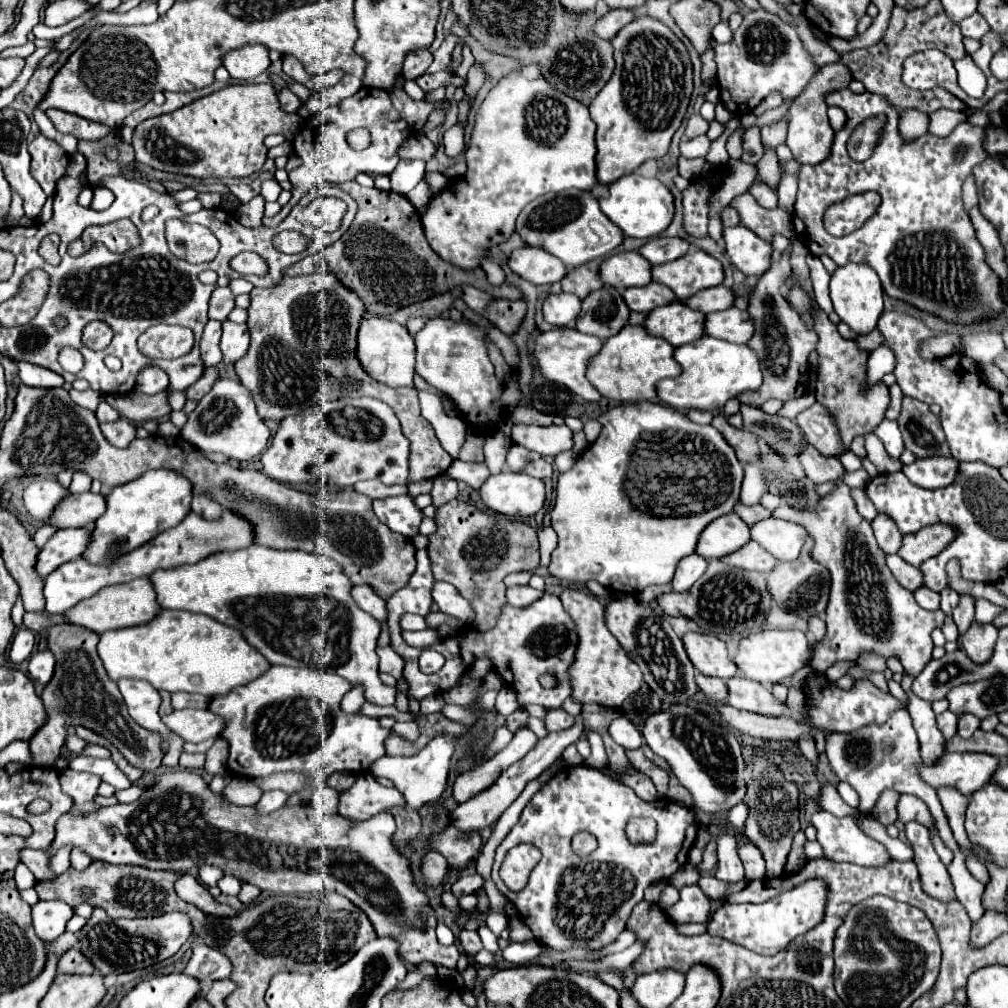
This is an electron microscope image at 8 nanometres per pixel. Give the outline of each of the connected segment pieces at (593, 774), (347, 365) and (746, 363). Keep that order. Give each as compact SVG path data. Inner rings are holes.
M585 765L561 769L551 781L547 781L525 805L517 825L509 831L509 835L501 841L501 845L495 851L495 863L493 863L493 881L499 887L501 893L509 897L511 903L519 909L519 915L523 923L533 931L535 939L539 943L549 945L555 951L565 951L571 947L583 947L583 949L599 949L611 941L625 929L625 923L631 915L631 909L637 905L637 901L643 899L643 891L647 885L657 881L667 881L681 865L687 863L689 847L693 845L697 837L699 823L695 819L693 809L687 809L679 803L673 803L669 799L659 801L643 801L635 795L633 789L625 787L623 783L607 777L599 769L591 769ZM633 817L649 817L657 823L657 837L651 843L631 843L625 829L629 819ZM577 831L589 831L597 837L599 847L595 853L587 857L577 857L571 851L571 837ZM517 843L533 843L541 849L543 859L539 865L531 871L529 883L523 891L511 891L499 877L499 861L503 861L503 855Z
M325 271L301 277L283 277L273 287L253 289L247 319L251 345L247 355L235 363L239 383L251 391L257 413L263 421L281 421L323 401L375 397L395 411L405 437L413 445L409 457L409 479L435 479L449 469L453 459L441 447L431 423L421 415L417 391L413 387L391 389L381 385L375 379L369 379L357 363L355 341L363 313L365 307L361 299L357 299L357 295L347 287L341 287L333 273Z
M703 335L695 343L675 349L675 361L683 373L677 379L665 379L657 383L657 399L677 411L721 411L723 405L743 391L753 391L761 385L761 369L755 351L747 345L733 345L721 339L709 339Z

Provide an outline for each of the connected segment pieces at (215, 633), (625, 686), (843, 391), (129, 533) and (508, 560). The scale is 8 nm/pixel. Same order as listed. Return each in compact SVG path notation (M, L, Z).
M171 609L159 611L149 623L101 633L97 653L111 681L143 679L157 691L201 693L209 699L229 693L269 669L269 661L249 647L239 631L207 615Z
M565 589L561 593L561 603L563 609L571 615L575 627L577 627L577 649L575 649L575 659L569 665L569 683L571 683L571 697L577 703L597 703L603 707L613 707L619 709L621 703L639 687L643 685L643 677L639 667L625 655L613 633L605 625L605 607L599 603L597 597L585 593L585 591L575 591L575 589Z
M812 298L811 315L813 315L813 329L819 335L817 353L819 353L819 371L815 384L816 400L827 407L829 415L835 417L835 425L839 429L843 447L849 449L853 437L869 433L869 429L875 429L877 423L883 421L885 409L889 405L889 389L883 383L873 385L869 391L861 391L861 383L865 381L865 363L867 353L859 351L853 341L847 341L839 335L837 327L827 319L827 315L821 311L815 298Z
M153 469L139 479L113 487L105 497L107 509L95 521L85 553L81 555L91 565L113 565L119 557L143 547L159 533L175 527L191 511L191 483L167 469Z
M453 499L449 505L439 507L435 513L437 531L429 535L429 559L433 577L451 583L475 609L475 627L485 631L493 627L499 609L505 605L503 579L513 571L535 571L539 567L537 531L513 517L489 515L475 505Z

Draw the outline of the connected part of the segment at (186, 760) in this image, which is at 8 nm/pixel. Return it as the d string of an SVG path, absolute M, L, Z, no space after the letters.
M181 753L181 759L179 759L179 765L183 767L183 769L189 769L189 771L197 771L197 769L201 769L203 767L203 763L205 763L205 755L191 755L191 753Z

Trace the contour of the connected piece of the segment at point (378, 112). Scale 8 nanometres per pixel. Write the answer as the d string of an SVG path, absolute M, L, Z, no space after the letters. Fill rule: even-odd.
M371 87L359 89L353 97L343 99L339 105L329 107L323 113L317 113L306 123L293 139L294 154L310 167L315 162L315 169L329 183L353 181L359 173L367 173L367 175L385 175L387 173L389 175L399 163L397 147L401 145L401 141L405 141L411 135L409 125L401 119L401 115L391 105L389 93L385 89L371 89ZM359 127L367 129L371 135L371 145L369 145L369 149L363 149L363 151L351 149L349 143L345 141L347 133L353 129L359 129ZM319 150L323 159L319 159L319 163L317 163L316 156L320 155Z

